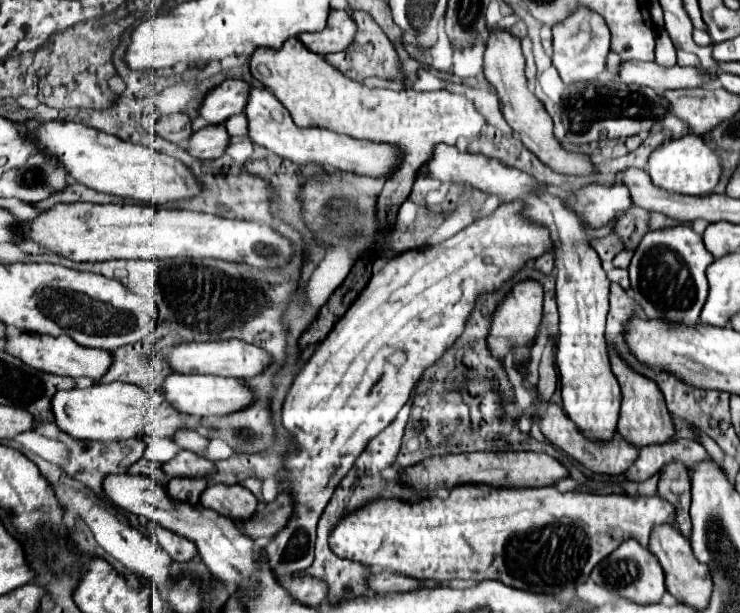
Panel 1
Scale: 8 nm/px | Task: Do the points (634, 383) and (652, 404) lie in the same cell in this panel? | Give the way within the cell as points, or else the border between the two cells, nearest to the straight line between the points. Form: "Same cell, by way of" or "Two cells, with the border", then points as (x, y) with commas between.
Same cell, by way of (648, 391)

